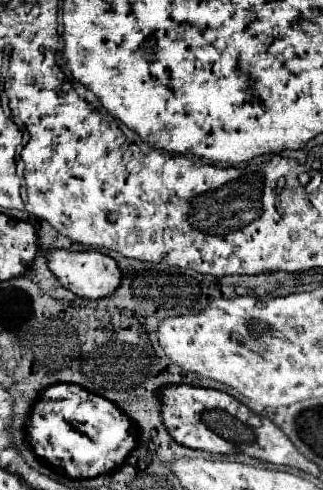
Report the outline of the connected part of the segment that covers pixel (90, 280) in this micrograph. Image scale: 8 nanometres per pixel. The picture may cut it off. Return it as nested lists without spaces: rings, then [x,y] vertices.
[[[54,250],[48,256],[48,266],[68,290],[72,290],[76,296],[84,296],[88,300],[100,300],[104,296],[112,296],[112,292],[116,292],[116,288],[120,288],[120,280],[122,280],[122,270],[118,268],[118,264],[110,256],[100,254],[100,252]]]

